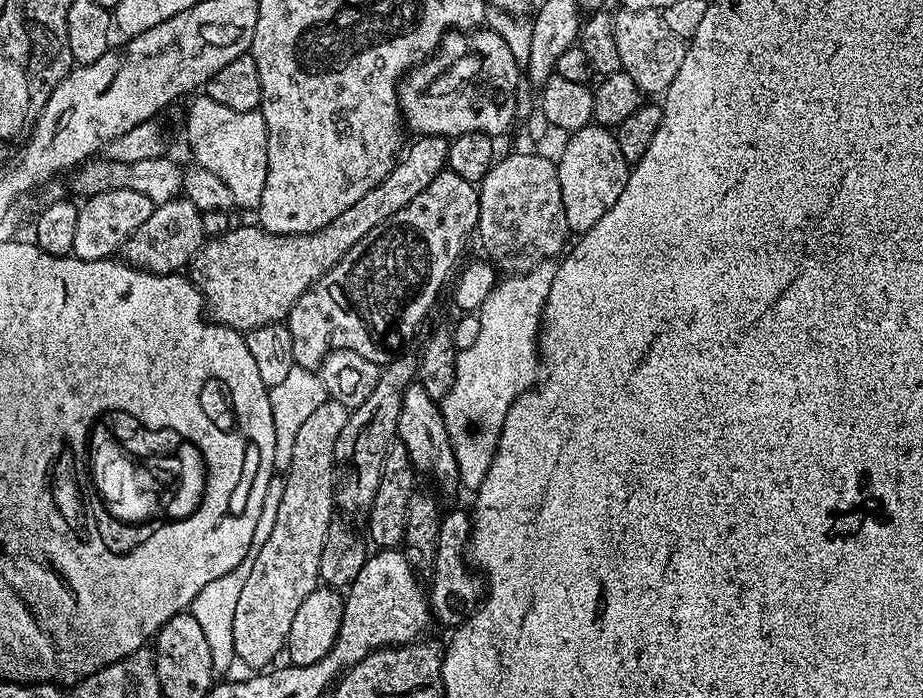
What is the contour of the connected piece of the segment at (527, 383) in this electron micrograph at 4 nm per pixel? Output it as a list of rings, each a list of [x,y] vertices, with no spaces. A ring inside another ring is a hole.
[[[539,264],[534,270],[520,276],[509,275],[501,279],[490,290],[489,296],[478,309],[480,333],[474,346],[461,348],[456,353],[456,378],[454,386],[442,401],[444,421],[452,438],[456,461],[460,470],[460,484],[469,490],[479,488],[492,462],[493,453],[498,443],[502,418],[523,392],[530,392],[536,387],[542,372],[542,357],[539,350],[540,330],[546,298],[550,294],[550,282],[554,282],[556,264]]]

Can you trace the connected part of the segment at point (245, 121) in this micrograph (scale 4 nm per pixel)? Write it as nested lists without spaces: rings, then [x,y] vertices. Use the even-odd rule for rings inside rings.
[[[206,94],[196,98],[188,108],[188,148],[196,159],[193,161],[226,182],[230,194],[234,194],[237,209],[259,209],[268,173],[268,131],[262,114],[258,110],[230,110],[230,106],[222,106],[222,102],[214,102]]]

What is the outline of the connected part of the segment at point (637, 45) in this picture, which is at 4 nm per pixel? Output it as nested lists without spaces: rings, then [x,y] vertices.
[[[647,8],[641,12],[631,10],[617,11],[614,16],[614,40],[618,42],[618,58],[622,58],[622,70],[634,78],[634,82],[640,87],[641,93],[656,92],[663,94],[668,89],[670,82],[678,75],[678,70],[682,70],[682,58],[684,57],[685,41],[678,38],[678,34],[670,31],[670,26],[666,26],[666,18],[663,11],[658,8]]]

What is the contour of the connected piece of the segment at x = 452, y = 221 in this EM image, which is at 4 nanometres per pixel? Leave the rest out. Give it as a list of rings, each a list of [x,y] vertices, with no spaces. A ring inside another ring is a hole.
[[[445,170],[398,214],[386,218],[362,242],[354,242],[350,250],[318,282],[314,282],[294,302],[286,317],[286,325],[293,335],[295,365],[319,369],[333,348],[345,348],[370,358],[378,365],[389,364],[405,351],[408,339],[420,328],[428,311],[440,296],[440,287],[448,280],[456,259],[468,244],[468,235],[477,231],[480,223],[480,193],[477,185],[458,178],[458,174]]]

